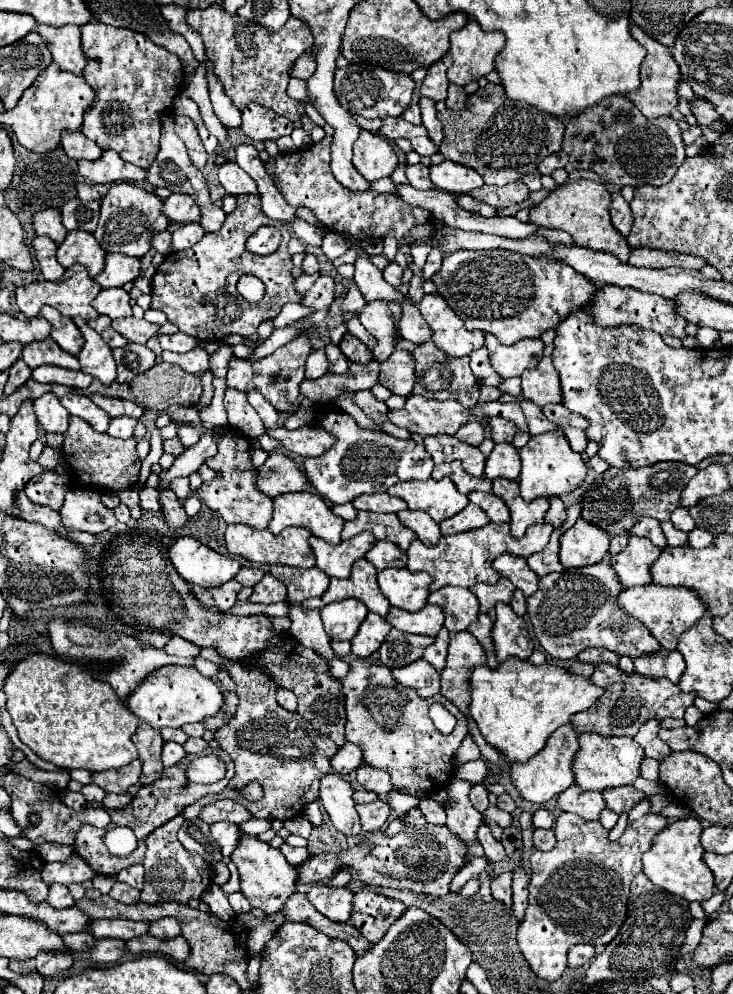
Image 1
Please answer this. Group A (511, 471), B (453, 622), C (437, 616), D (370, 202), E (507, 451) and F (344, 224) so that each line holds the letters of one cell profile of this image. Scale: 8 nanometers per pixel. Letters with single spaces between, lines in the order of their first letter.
A E
B
C
D F

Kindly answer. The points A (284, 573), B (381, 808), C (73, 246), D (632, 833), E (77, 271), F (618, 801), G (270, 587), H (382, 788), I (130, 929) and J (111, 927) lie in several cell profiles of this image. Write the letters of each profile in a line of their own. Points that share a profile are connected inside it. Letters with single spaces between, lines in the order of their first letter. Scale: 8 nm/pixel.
A
B
C
D
E
F
G
H
I J

